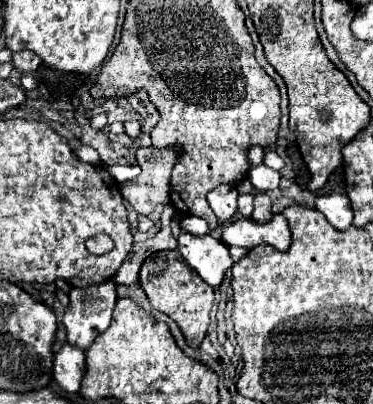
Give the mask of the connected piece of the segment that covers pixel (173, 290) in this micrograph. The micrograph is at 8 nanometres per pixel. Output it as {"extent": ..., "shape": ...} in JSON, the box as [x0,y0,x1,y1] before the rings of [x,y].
{"extent":[140,250,214,348],"shape":[[[162,250],[148,256],[148,260],[140,268],[140,286],[152,308],[170,316],[180,326],[186,344],[190,348],[198,348],[206,336],[208,314],[214,302],[214,288],[208,286],[198,276],[198,272],[194,272],[194,268],[186,264],[186,260],[182,260],[178,250]]]}

